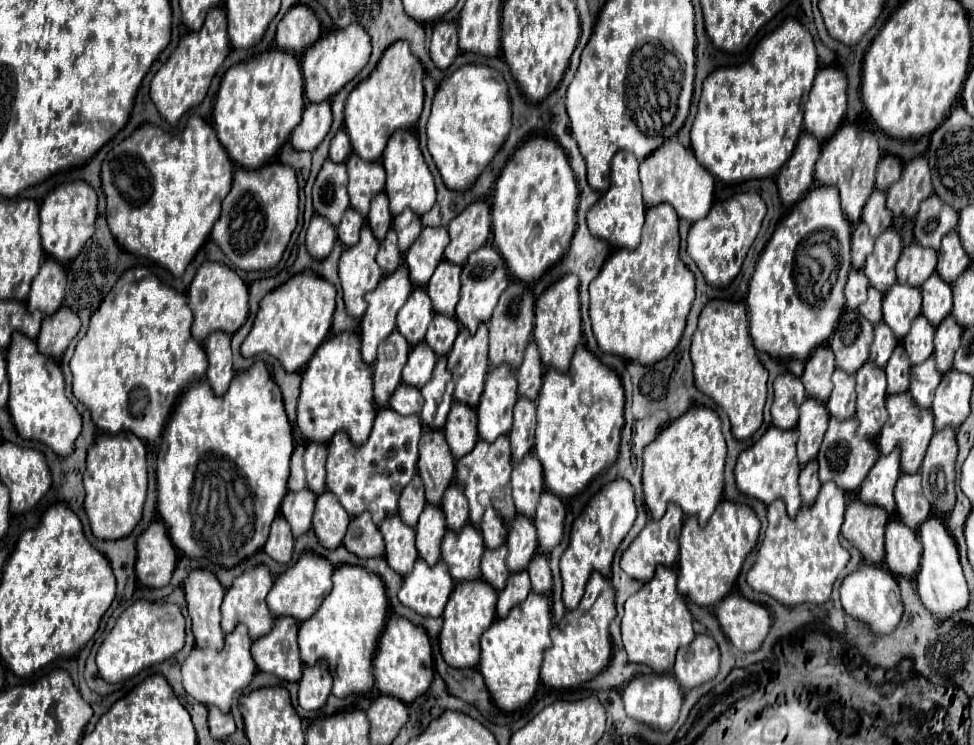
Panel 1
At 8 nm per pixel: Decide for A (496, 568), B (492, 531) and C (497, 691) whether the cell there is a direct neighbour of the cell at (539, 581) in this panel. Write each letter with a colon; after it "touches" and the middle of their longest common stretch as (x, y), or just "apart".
A: apart
B: apart
C: touches (539, 593)

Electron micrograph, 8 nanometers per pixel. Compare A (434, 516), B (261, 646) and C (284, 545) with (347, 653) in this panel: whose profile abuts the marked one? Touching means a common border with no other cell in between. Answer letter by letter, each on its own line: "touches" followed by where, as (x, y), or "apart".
A: apart
B: touches (298, 646)
C: apart

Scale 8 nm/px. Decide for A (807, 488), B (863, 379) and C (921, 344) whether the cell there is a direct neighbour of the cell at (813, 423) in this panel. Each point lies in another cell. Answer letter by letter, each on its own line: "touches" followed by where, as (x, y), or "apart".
A: touches (808, 461)
B: apart
C: apart

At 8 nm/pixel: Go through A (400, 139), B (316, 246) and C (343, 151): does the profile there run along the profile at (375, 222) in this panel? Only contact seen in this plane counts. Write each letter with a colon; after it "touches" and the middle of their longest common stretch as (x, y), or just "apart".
A: touches (388, 203)
B: apart
C: apart

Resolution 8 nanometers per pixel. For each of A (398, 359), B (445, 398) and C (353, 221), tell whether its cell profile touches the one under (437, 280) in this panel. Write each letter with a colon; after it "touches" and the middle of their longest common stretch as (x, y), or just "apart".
A: apart
B: apart
C: apart

